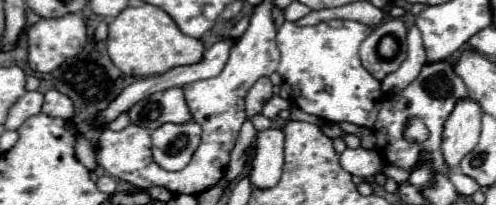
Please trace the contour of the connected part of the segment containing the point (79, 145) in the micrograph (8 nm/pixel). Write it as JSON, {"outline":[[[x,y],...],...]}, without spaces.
{"outline":[[[78,134],[78,140],[76,140],[76,158],[78,158],[90,172],[94,172],[96,166],[98,166],[98,162],[96,162],[96,152],[94,152],[94,148],[88,144],[88,140],[86,140],[82,134]]]}

